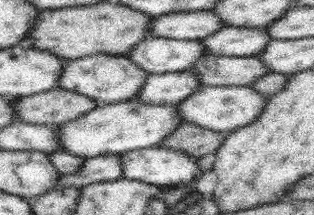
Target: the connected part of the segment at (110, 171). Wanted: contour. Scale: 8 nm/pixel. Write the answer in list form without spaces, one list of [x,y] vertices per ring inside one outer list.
[[[103,154],[95,158],[86,158],[81,168],[73,174],[64,174],[58,178],[56,188],[74,186],[81,188],[95,182],[114,181],[122,178],[123,167],[120,154]]]

